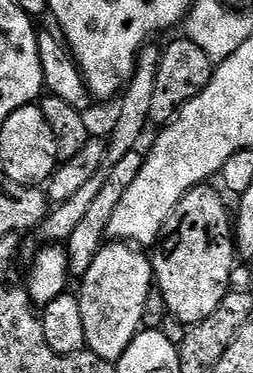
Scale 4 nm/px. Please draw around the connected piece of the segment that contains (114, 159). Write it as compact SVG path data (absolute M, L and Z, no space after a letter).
M146 47L137 54L137 68L133 71L133 76L127 82L127 88L124 90L121 101L121 114L117 117L117 122L113 125L113 134L107 140L107 148L99 171L71 199L60 202L59 207L54 208L46 216L45 220L39 226L42 242L45 243L65 243L68 242L71 231L75 231L75 226L83 219L83 214L91 207L91 202L99 195L99 190L107 184L107 175L111 175L111 167L116 167L120 161L132 153L138 152L137 144L141 141L141 136L145 133L145 128L150 128L151 122L151 99L155 95L155 75L159 75L159 63L161 62L161 49L155 47Z

